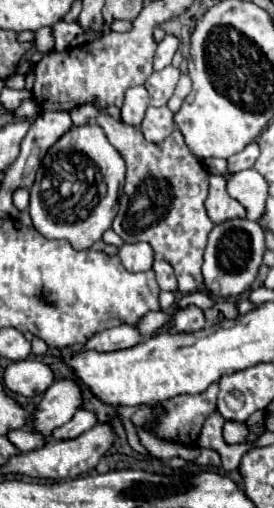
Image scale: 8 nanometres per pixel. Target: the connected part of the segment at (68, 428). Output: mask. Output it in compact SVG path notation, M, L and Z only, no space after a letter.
M78 409L78 411L74 413L74 417L72 417L66 425L62 425L62 427L58 427L58 429L52 431L52 437L58 439L58 441L76 439L76 437L80 437L82 433L90 431L94 425L96 425L96 415L94 415L92 411Z

